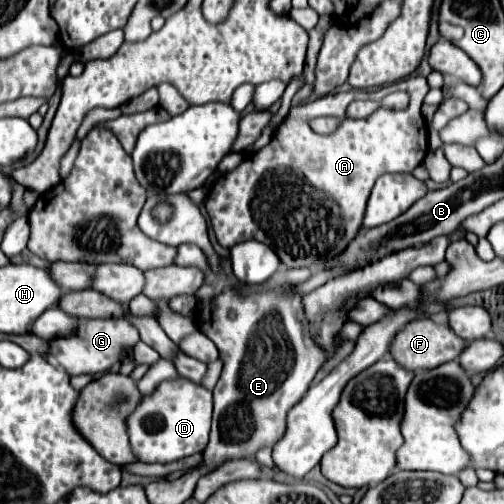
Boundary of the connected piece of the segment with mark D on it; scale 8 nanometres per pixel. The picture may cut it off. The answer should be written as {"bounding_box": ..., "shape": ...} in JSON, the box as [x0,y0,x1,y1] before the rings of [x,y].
{"bounding_box":[128,377,212,463],"shape":[[[176,377],[162,381],[154,393],[142,395],[140,407],[128,415],[128,435],[132,453],[142,463],[172,463],[194,453],[202,453],[208,445],[212,419],[212,393],[194,381]]]}

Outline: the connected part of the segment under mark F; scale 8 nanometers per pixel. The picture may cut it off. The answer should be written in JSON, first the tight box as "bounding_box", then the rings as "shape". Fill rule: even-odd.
{"bounding_box":[390,319,464,371],"shape":[[[414,319],[400,333],[396,333],[390,345],[390,355],[404,369],[418,371],[418,369],[434,369],[442,363],[454,361],[458,359],[462,349],[464,341],[458,335],[454,335],[446,323],[434,323],[432,319]]]}

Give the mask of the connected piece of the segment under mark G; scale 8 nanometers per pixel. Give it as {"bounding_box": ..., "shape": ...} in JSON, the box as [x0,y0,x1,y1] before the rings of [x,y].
{"bounding_box":[48,317,138,375],"shape":[[[124,317],[80,319],[80,329],[76,329],[76,333],[52,339],[52,349],[48,349],[48,357],[52,357],[52,361],[56,361],[56,365],[60,365],[70,375],[96,375],[108,371],[114,363],[118,363],[122,351],[126,347],[134,347],[138,341],[138,331],[128,321],[124,321]]]}

